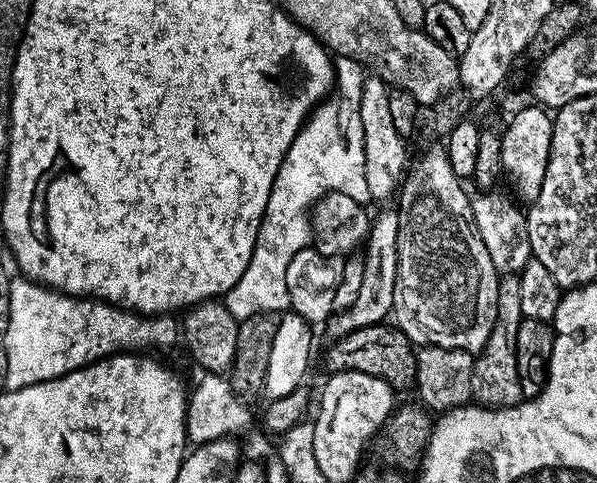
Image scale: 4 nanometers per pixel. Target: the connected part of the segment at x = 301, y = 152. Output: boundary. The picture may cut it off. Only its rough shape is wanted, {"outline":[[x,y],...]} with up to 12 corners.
{"outline":[[358,59],[296,133],[252,261],[224,296],[236,320],[290,311],[288,264],[330,191],[371,202]]}

